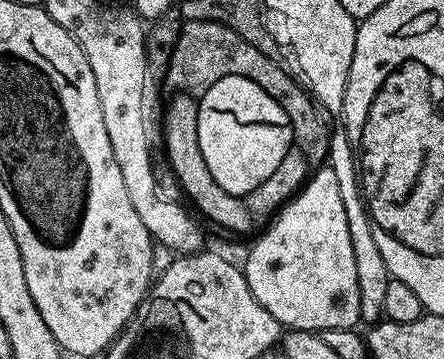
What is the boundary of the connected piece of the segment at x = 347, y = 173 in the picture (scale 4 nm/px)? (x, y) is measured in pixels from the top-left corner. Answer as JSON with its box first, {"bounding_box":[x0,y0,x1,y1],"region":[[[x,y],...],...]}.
{"bounding_box":[327,125,391,325],"region":[[[337,125],[332,128],[327,165],[335,173],[339,197],[343,197],[343,209],[347,213],[347,233],[351,233],[351,253],[355,253],[355,269],[359,277],[359,313],[361,319],[367,321],[366,324],[372,325],[384,316],[383,300],[391,276],[387,261],[383,261],[383,253],[379,253],[379,245],[375,245],[375,237],[371,233],[371,221],[369,214],[365,212],[365,201],[361,197],[361,184],[357,182],[357,162],[344,126]]]}

